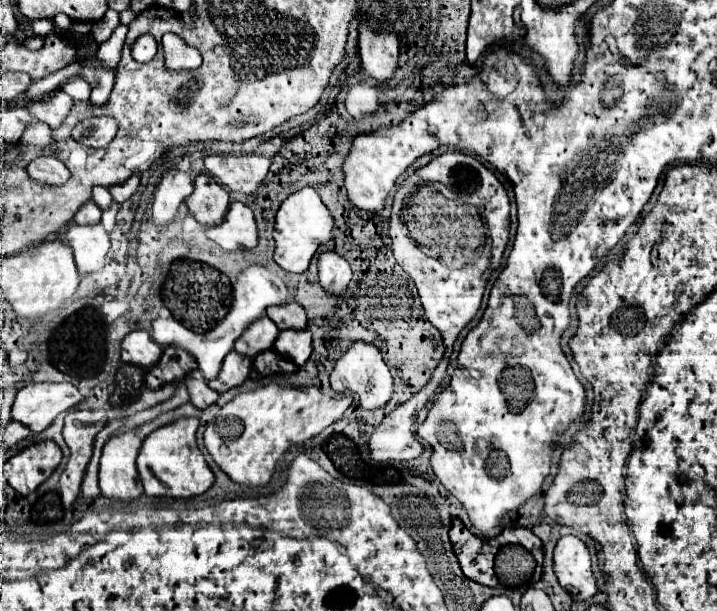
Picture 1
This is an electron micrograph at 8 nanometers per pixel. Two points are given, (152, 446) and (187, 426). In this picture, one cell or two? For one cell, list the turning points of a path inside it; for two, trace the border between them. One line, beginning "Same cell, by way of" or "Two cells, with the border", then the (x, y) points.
Same cell, by way of (171, 436)

